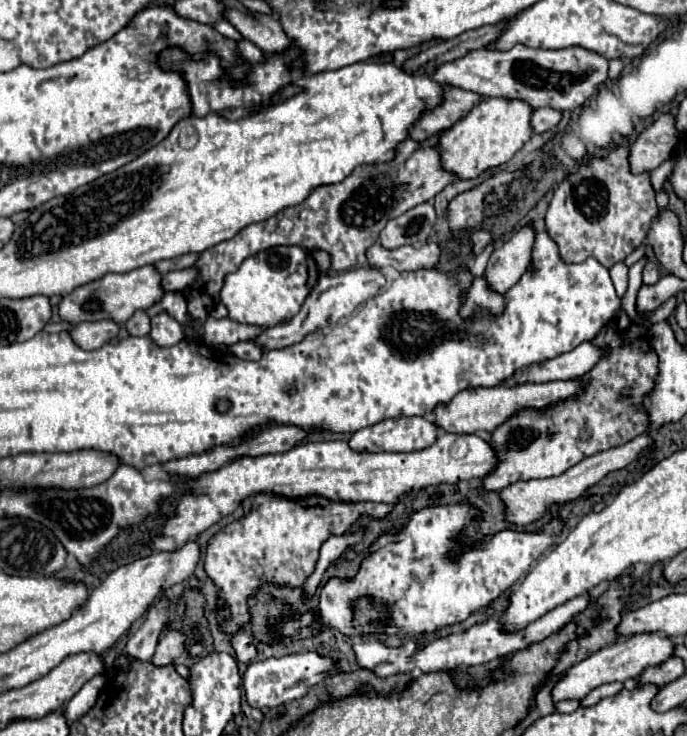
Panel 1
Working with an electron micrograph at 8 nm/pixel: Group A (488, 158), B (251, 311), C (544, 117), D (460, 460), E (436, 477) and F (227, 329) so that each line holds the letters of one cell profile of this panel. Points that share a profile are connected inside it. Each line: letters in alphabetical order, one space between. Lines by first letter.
A
B
C
D E
F

